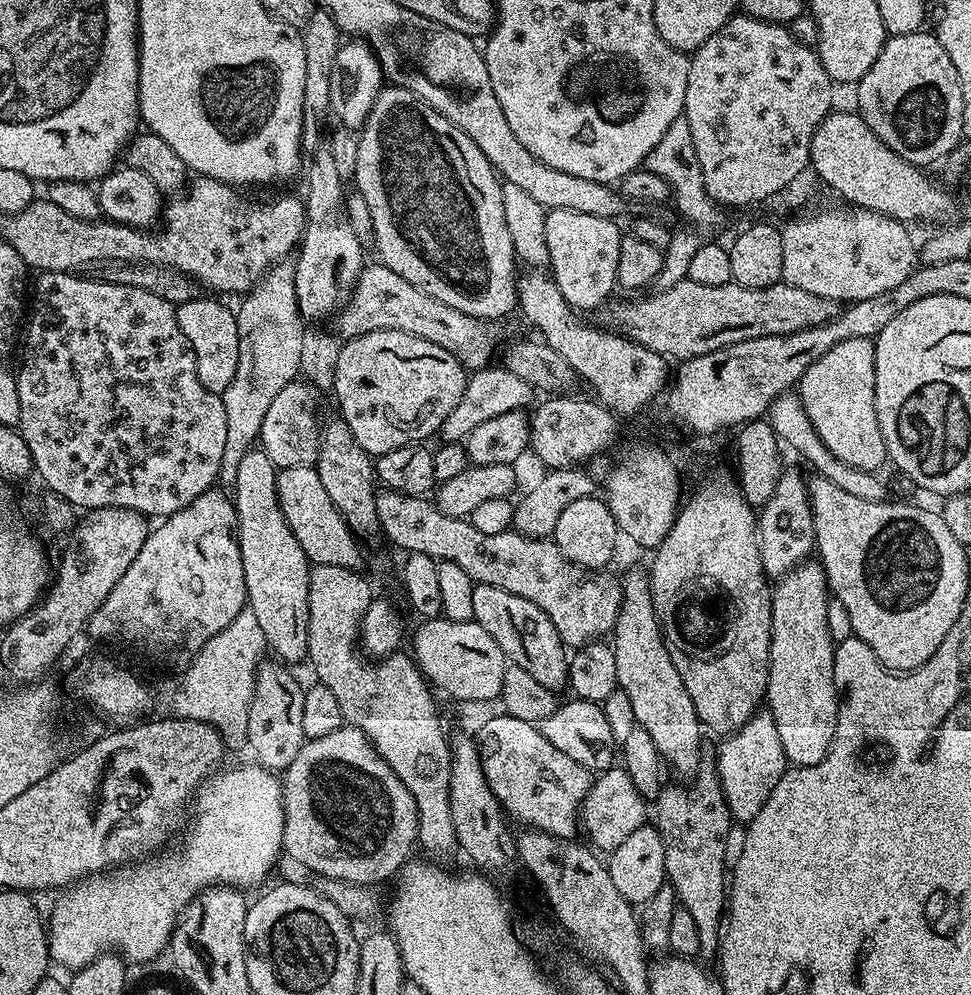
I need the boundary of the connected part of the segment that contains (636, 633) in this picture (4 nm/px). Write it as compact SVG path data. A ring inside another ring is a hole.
M632 572L623 577L624 597L618 610L616 626L610 636L614 650L614 666L618 666L616 682L619 688L630 698L630 707L634 710L636 723L658 746L658 754L665 765L672 767L676 776L695 777L700 771L700 732L702 725L682 686L682 677L668 653L664 635L654 610L652 585L649 577L640 572Z

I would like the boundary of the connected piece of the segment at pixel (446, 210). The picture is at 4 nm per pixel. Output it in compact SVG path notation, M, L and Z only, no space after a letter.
M395 86L381 87L378 98L366 118L364 127L359 129L358 135L358 162L354 177L355 187L366 198L366 207L370 210L370 222L372 223L372 238L374 249L378 255L379 263L385 264L394 274L402 274L406 282L418 286L418 290L426 290L430 298L438 298L438 302L446 302L446 306L454 306L454 310L462 310L462 314L477 316L479 320L499 321L508 311L517 307L516 282L518 279L518 259L514 246L511 245L509 231L506 228L505 211L503 209L502 181L490 166L490 162L474 146L474 142L458 126L454 126L445 116L438 114L426 102L422 102L410 90Z

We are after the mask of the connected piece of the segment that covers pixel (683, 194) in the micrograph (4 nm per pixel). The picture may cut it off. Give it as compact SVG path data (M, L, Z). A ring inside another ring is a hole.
M684 119L670 122L670 130L666 130L666 134L662 134L662 142L658 142L654 150L650 150L650 154L644 159L643 167L661 176L671 186L677 210L698 231L712 232L723 222L725 213L721 211L716 201L710 198L706 190L702 170L698 166L698 154L694 150L694 138L690 138L690 126Z

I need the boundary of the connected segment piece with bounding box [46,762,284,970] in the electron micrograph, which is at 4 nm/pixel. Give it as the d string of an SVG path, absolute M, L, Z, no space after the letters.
M249 762L249 764L244 764L241 766L241 768L228 768L225 767L223 770L217 770L212 773L211 776L208 777L207 780L204 781L203 784L200 785L200 791L196 793L194 797L194 808L196 804L196 817L192 820L192 829L188 832L188 837L184 840L184 849L180 852L180 857L176 860L176 872L159 872L156 868L136 868L140 866L132 866L129 867L127 870L121 871L124 872L121 874L120 877L115 880L114 877L112 877L112 874L97 874L94 876L89 876L77 883L75 885L74 891L76 891L76 900L60 900L57 902L56 905L52 908L52 917L47 917L46 920L46 931L48 934L48 955L51 957L53 961L56 960L58 963L61 964L64 968L72 968L71 970L79 970L81 968L85 968L86 965L88 965L90 962L94 962L97 960L98 957L103 956L105 954L111 953L113 950L115 950L125 961L131 962L131 960L152 960L155 958L156 955L159 954L160 951L167 949L169 947L171 938L172 938L172 932L176 928L176 922L180 919L183 911L185 908L188 907L188 904L194 899L197 894L204 891L205 888L210 888L213 886L245 886L244 884L260 884L263 882L264 879L268 876L268 871L275 869L277 867L278 861L282 855L282 849L284 846L284 790L281 784L281 781L278 779L277 773L269 772L267 768L260 767L259 764L255 762Z

